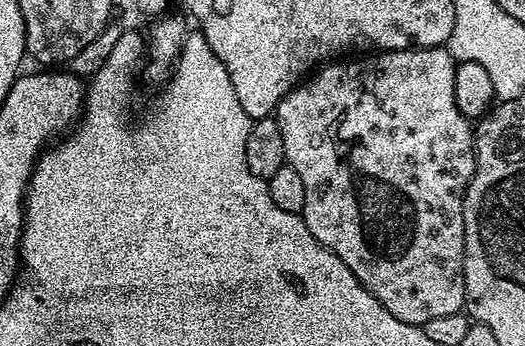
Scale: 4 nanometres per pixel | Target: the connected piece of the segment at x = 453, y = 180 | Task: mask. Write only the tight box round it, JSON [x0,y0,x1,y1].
[273,46,475,325]

